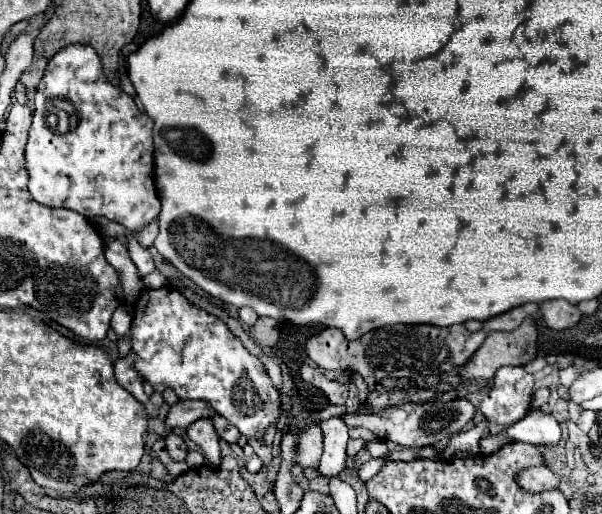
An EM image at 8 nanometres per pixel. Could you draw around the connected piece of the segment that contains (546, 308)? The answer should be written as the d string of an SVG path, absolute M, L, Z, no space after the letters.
M547 300L539 304L539 312L545 320L545 324L551 330L563 330L563 328L571 328L581 320L581 312L577 310L577 306L569 304L567 300Z

